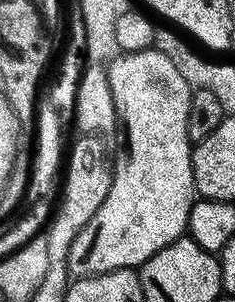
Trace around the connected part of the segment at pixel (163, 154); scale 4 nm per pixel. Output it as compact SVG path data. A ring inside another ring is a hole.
M155 49L117 54L107 64L106 70L110 93L116 106L116 117L122 131L124 127L124 139L128 142L128 156L115 168L106 201L102 201L98 213L94 213L94 217L86 221L78 237L74 237L74 245L70 245L67 265L69 276L72 277L101 275L127 267L143 267L147 259L154 257L154 253L166 249L166 245L187 232L188 218L196 195L192 176L194 144L186 129L193 88L189 87L186 77L178 73L174 61L170 61L166 53Z

